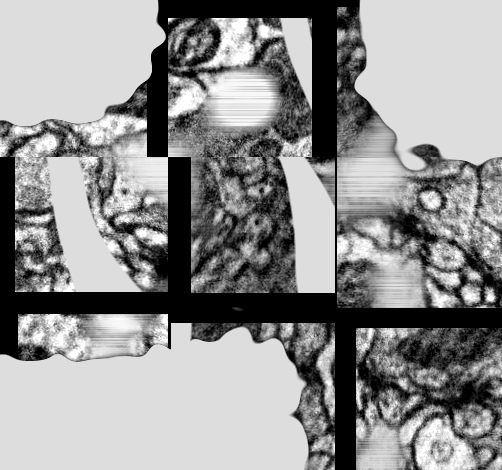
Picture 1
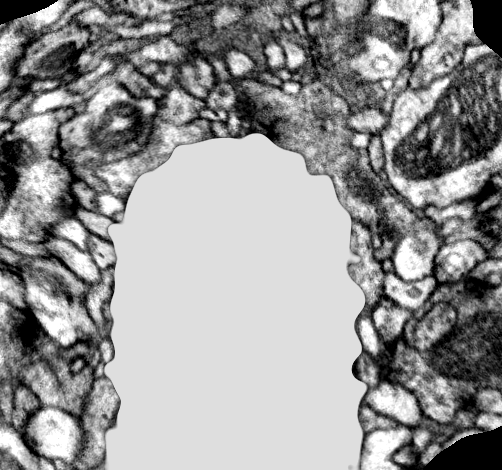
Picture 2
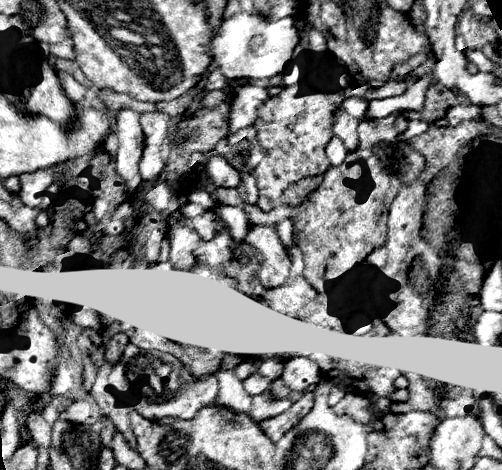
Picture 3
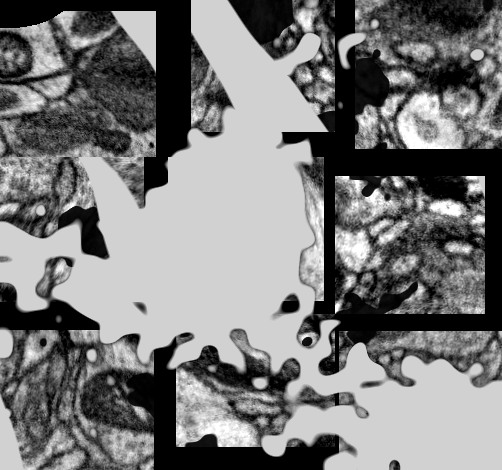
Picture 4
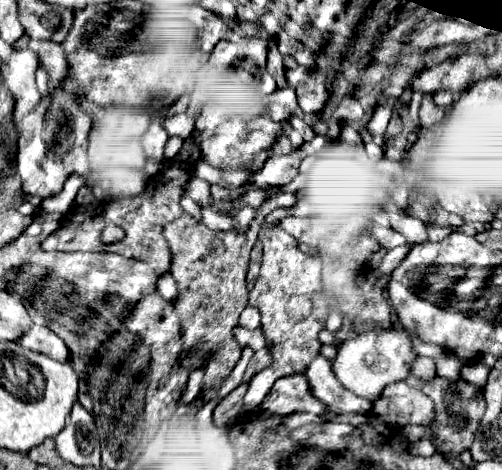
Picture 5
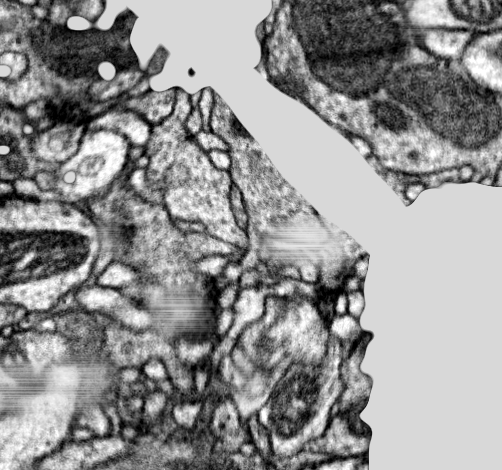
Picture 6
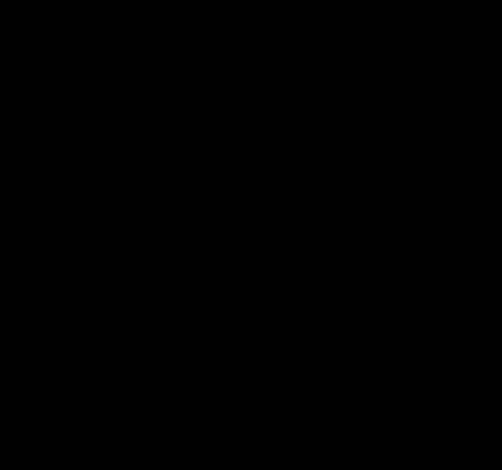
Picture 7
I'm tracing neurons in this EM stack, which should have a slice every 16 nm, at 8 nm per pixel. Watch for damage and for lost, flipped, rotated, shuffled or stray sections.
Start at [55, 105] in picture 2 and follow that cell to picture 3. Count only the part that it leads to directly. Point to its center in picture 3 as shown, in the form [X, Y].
[124, 456]

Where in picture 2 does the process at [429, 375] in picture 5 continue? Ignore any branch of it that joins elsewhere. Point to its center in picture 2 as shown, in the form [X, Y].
[448, 227]

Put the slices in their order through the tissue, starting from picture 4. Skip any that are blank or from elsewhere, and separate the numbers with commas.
4, 3, 1, 6, 5, 2

